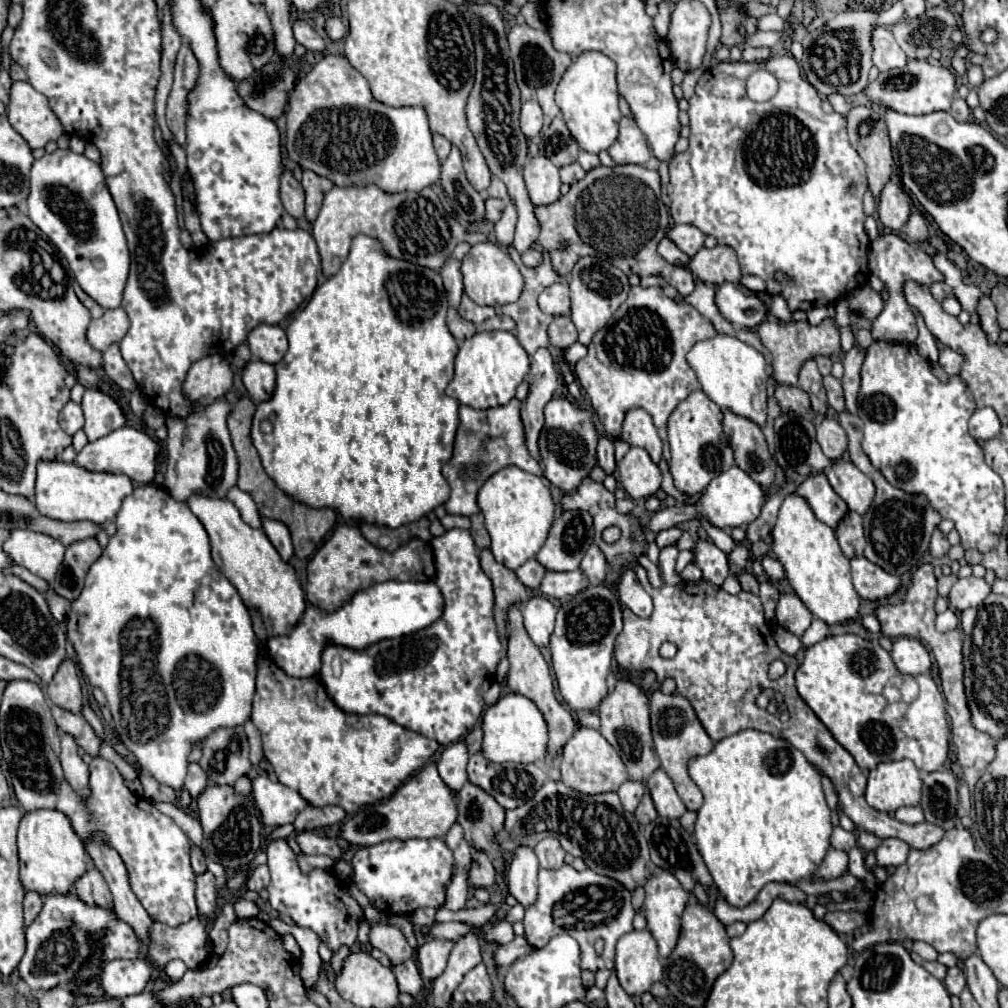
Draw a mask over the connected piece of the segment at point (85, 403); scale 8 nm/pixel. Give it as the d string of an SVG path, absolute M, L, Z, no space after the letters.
M90 388L84 392L82 398L82 410L84 410L84 432L90 442L110 434L110 430L122 428L126 424L126 418L120 410L120 406L106 394L102 394L96 388Z

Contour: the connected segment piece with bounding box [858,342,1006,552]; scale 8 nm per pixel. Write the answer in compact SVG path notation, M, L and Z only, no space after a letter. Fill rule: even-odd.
M872 342L862 364L862 388L858 396L858 416L864 422L862 450L884 478L908 492L922 494L938 510L942 518L950 518L960 532L966 550L994 550L1004 524L1004 484L1002 478L984 462L982 448L968 434L968 418L974 414L976 402L966 382L956 374L948 382L940 382L932 373L930 362L918 354L914 344Z

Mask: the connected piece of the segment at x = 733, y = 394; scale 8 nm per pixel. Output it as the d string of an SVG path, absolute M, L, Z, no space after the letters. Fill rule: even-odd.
M716 334L714 338L696 342L692 346L692 350L688 352L688 364L696 372L696 378L702 384L702 392L722 410L730 410L738 416L750 418L760 428L766 426L768 374L766 374L766 360L756 348L746 346L742 340L734 336Z

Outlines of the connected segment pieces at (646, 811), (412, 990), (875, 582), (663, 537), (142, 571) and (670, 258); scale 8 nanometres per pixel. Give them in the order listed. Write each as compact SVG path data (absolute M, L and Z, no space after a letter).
M646 790L642 802L640 802L638 810L636 810L636 820L638 820L640 824L648 824L648 822L652 822L656 816L658 816L658 814L656 814L656 808L654 808L654 804L652 804L650 792Z
M406 960L404 964L398 964L392 968L394 976L398 980L398 988L400 992L412 994L416 996L422 990L422 978L420 978L420 970L416 966L414 960Z
M852 558L852 582L854 590L858 592L860 598L864 600L882 600L892 596L900 588L900 578L884 572L880 566L872 564L870 560L862 558Z
M674 526L674 528L668 528L668 530L658 532L658 534L656 534L656 544L658 544L658 548L664 548L664 546L668 546L668 544L676 544L680 536L682 536L682 530Z
M136 486L130 496L124 498L122 508L116 516L116 534L110 538L108 546L104 548L102 556L90 566L86 574L86 586L78 600L72 602L72 612L68 616L68 640L72 642L78 664L82 668L82 674L86 676L90 686L98 686L108 700L108 708L112 712L114 730L120 738L120 742L136 756L138 764L144 772L154 776L158 782L180 790L184 786L186 770L188 770L188 754L192 746L200 740L206 740L206 736L222 726L240 726L244 724L252 714L252 698L254 698L254 680L256 680L256 658L258 658L258 640L252 630L252 620L248 614L248 608L240 600L236 588L228 582L228 578L214 568L212 556L210 556L210 540L202 526L202 522L190 512L190 508L184 502L178 502L170 498L170 494L156 486Z
M662 238L662 240L660 240L660 244L658 244L658 254L660 254L666 262L670 262L670 264L674 264L674 266L686 268L688 262L690 262L690 258L688 258L670 238Z

